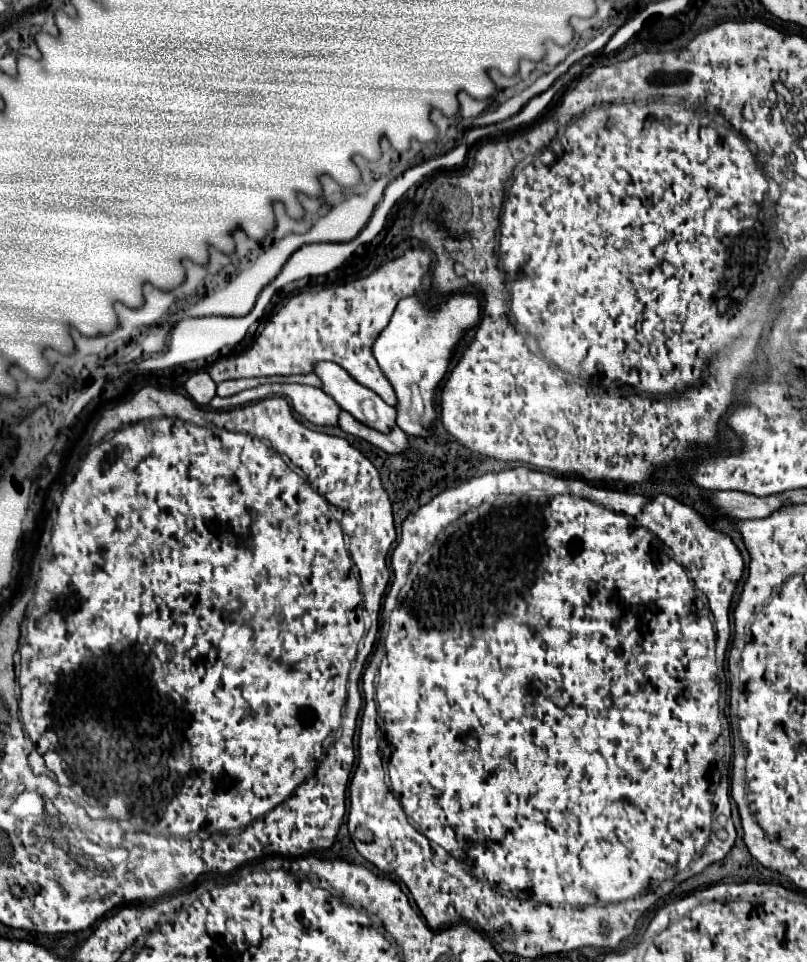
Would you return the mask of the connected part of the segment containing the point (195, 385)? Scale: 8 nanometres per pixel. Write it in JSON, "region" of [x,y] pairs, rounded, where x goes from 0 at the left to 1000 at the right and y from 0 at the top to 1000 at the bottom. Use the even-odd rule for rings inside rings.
{"region":[[[243,387],[238,389],[230,399],[228,399],[230,407],[245,418],[245,420],[258,420],[265,412],[268,412],[268,399],[265,395],[258,391],[258,387]]]}

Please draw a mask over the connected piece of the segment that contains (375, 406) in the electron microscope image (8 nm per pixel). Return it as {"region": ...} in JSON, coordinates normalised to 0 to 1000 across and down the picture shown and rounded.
{"region":[[[392,376],[389,389],[399,395],[399,405],[416,416],[416,420],[421,420],[424,426],[434,428],[441,437],[446,437],[449,441],[471,447],[471,449],[483,449],[486,443],[491,441],[491,426],[486,422],[481,422],[466,407],[456,405],[454,401],[446,401],[426,383],[416,380],[414,376]]]}

